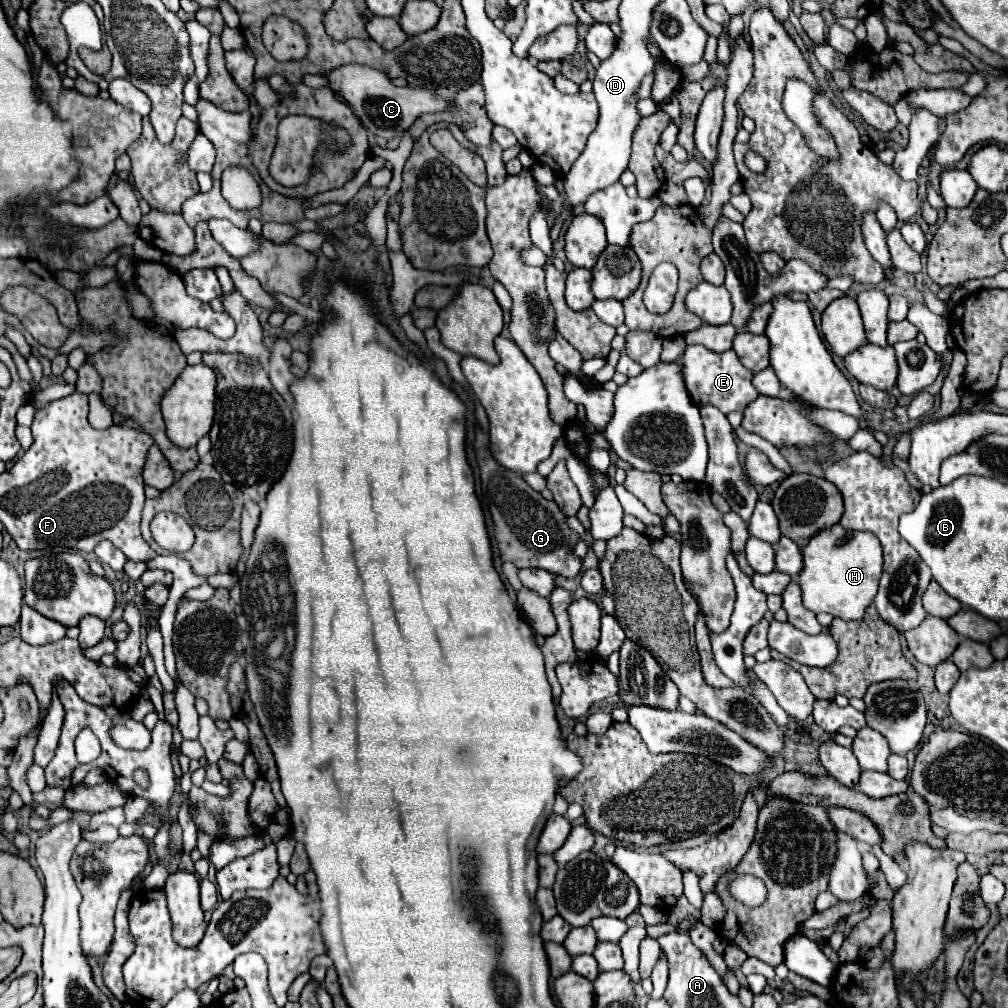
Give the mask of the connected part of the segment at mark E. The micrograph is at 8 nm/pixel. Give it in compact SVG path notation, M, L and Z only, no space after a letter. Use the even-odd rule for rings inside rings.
M693 344L693 346L685 348L679 362L681 362L683 378L685 378L685 388L697 406L713 404L723 414L743 412L747 408L747 404L759 396L759 392L751 386L753 374L739 362L739 358L733 350L717 354L717 352L707 350L701 344Z

